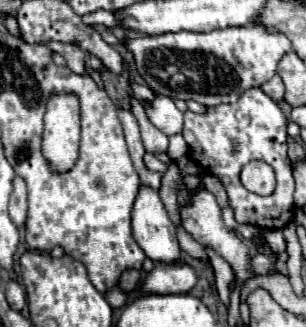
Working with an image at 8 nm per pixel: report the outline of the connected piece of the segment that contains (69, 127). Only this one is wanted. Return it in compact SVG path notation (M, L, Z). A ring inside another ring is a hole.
M52 94L46 104L44 114L44 134L42 134L42 154L52 170L64 174L64 170L72 170L78 158L80 146L80 100L76 94Z

